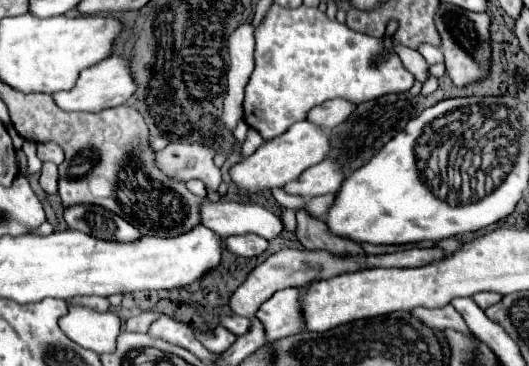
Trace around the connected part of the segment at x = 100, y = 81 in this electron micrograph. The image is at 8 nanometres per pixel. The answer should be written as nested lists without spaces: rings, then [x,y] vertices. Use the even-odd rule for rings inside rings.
[[[110,56],[86,70],[80,72],[78,82],[74,84],[72,90],[60,90],[54,92],[52,98],[56,102],[56,106],[64,112],[102,112],[108,108],[116,108],[120,104],[124,104],[136,90],[136,84],[130,76],[128,70],[128,60],[120,58],[120,56]]]

